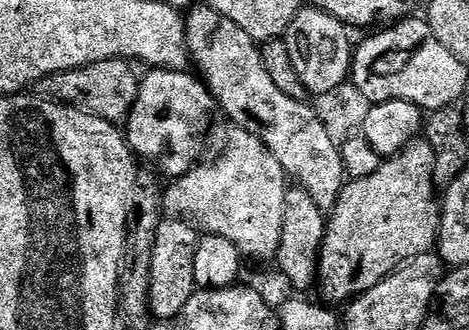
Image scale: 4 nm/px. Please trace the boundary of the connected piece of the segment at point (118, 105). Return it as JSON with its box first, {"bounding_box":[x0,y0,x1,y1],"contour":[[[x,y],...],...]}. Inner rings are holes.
{"bounding_box":[36,57,140,123],"contour":[[[113,57],[79,69],[54,73],[51,77],[37,82],[36,89],[39,94],[61,101],[64,105],[73,105],[74,108],[82,109],[86,113],[94,113],[105,121],[122,123],[129,118],[132,107],[136,103],[139,84],[140,80],[132,75],[128,60]]]}

